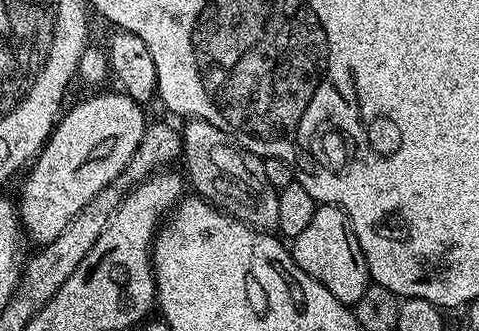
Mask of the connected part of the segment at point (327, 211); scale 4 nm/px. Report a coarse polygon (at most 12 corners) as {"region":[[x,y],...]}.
{"region":[[319,205],[294,263],[353,305],[371,286],[350,216]]}

